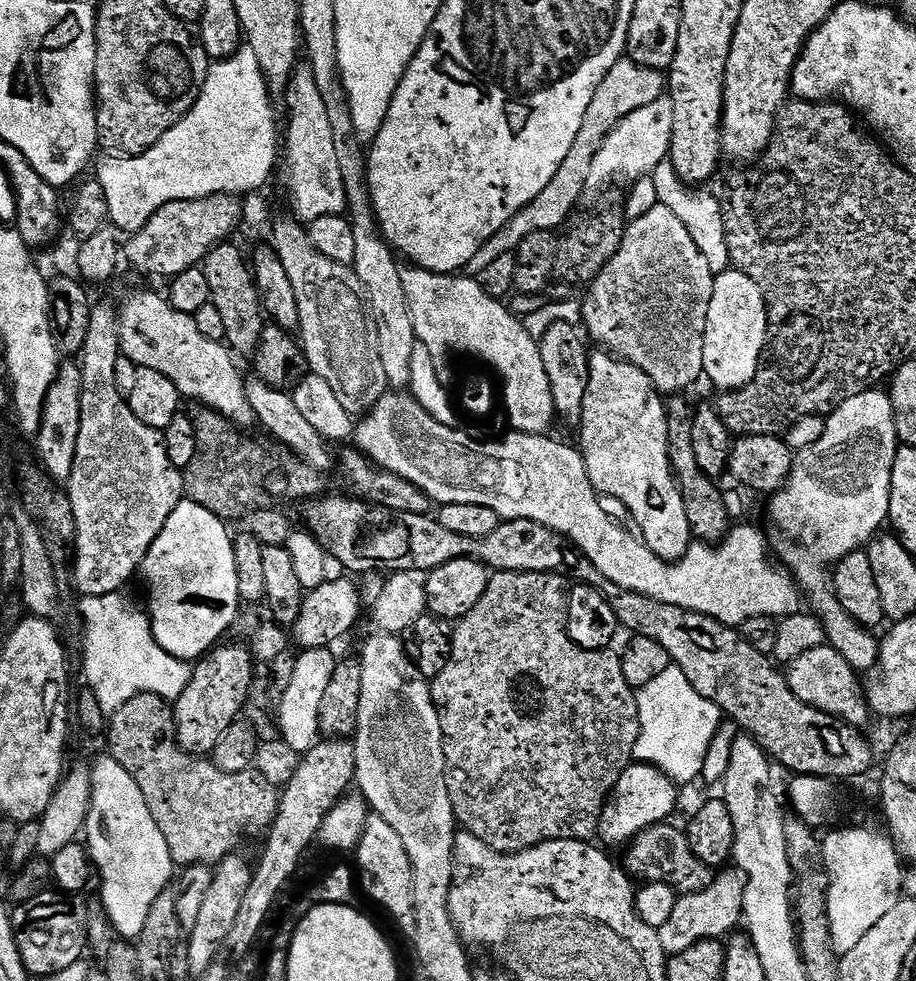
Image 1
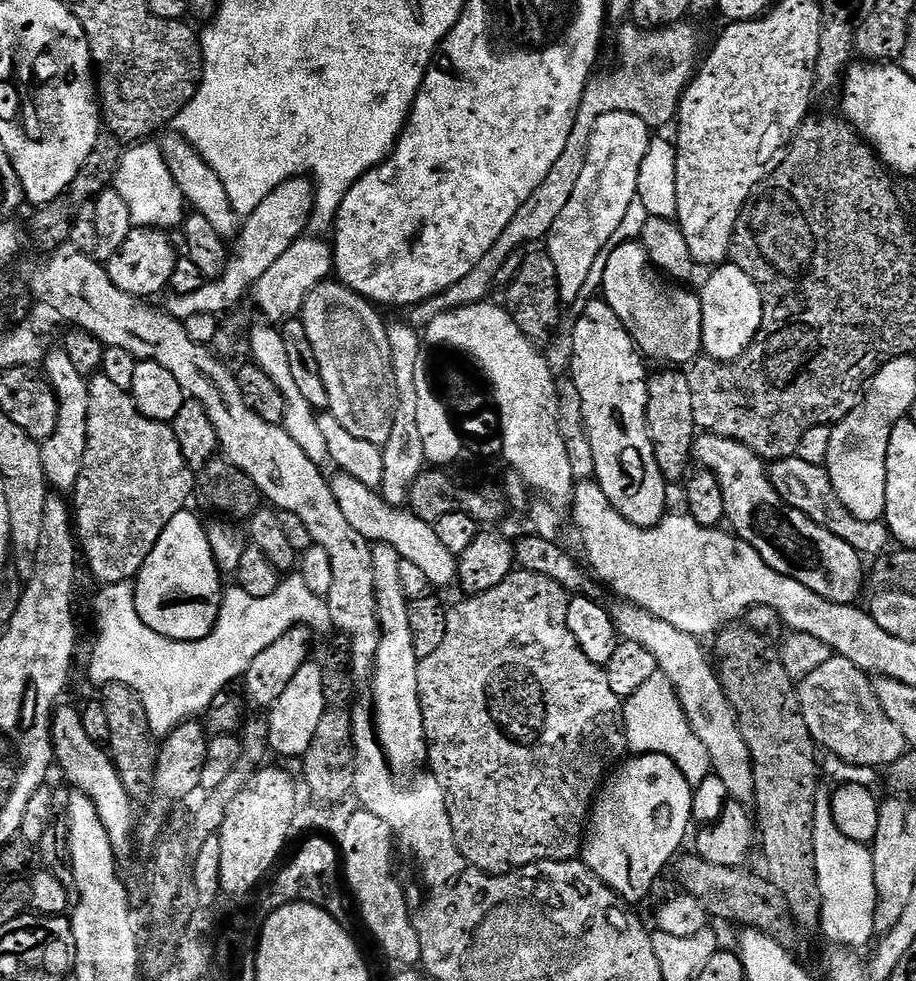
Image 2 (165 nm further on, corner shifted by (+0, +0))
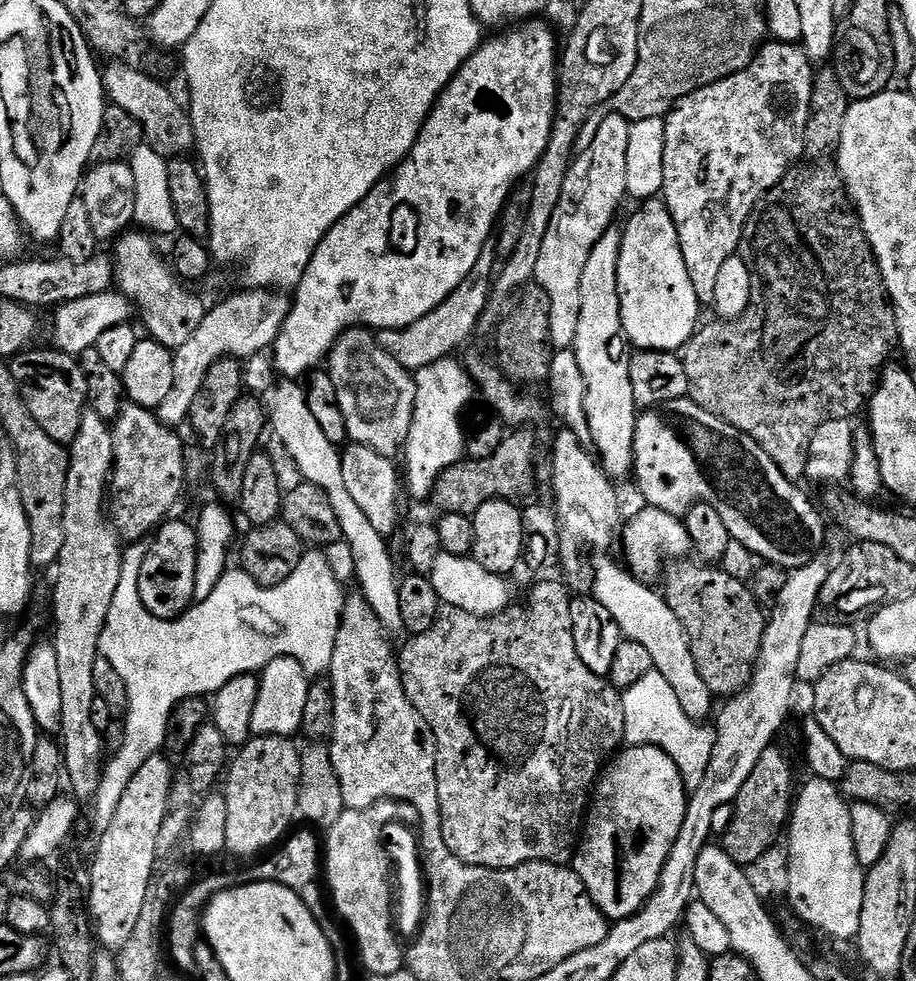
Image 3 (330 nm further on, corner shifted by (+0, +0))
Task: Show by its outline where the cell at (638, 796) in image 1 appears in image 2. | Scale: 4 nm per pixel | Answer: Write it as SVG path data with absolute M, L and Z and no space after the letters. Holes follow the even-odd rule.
M646 752L633 755L631 758L625 759L605 779L595 797L590 813L590 823L586 828L586 847L582 852L582 860L589 870L598 874L604 884L608 885L622 900L636 906L639 900L647 898L652 883L663 874L664 867L672 859L673 861L677 859L676 851L684 844L688 824L693 823L694 788L684 777L680 767L669 756L663 756L657 752Z

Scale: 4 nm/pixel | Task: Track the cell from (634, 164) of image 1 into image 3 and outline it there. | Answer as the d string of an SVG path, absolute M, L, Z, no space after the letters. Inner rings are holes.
M605 115L603 122L598 126L598 134L594 134L594 142L590 142L590 146L583 149L573 159L572 169L568 172L566 182L562 186L562 198L558 202L558 210L554 210L554 218L550 222L550 230L546 230L546 238L542 241L542 254L538 257L538 270L536 271L535 283L542 290L546 290L546 294L550 298L550 338L552 339L553 349L571 349L576 343L576 335L578 334L578 314L582 310L582 270L586 266L586 261L590 258L590 250L594 250L594 246L598 242L598 238L602 238L602 234L606 234L608 228L613 227L616 211L620 208L620 203L626 200L628 196L626 186L626 150L629 145L631 123L624 116Z

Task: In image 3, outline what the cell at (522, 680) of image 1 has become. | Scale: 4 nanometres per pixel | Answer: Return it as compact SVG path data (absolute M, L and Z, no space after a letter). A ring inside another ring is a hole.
M544 580L529 590L528 605L524 612L519 612L516 606L512 606L498 616L485 618L461 608L445 607L434 626L426 630L426 634L405 639L404 649L399 649L400 681L406 698L412 703L414 710L418 710L422 718L426 718L436 739L435 782L438 786L438 798L434 804L440 810L438 834L446 838L448 849L467 865L500 871L533 862L567 865L578 847L582 817L590 803L594 785L606 761L624 744L624 702L621 693L605 677L586 670L582 658L578 658L570 622L572 601L573 597L568 596L567 590L558 581Z

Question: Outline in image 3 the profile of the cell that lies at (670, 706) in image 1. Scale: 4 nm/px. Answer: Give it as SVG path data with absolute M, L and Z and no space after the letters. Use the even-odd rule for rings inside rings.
M655 670L646 674L646 678L634 682L634 686L623 689L622 699L624 744L628 746L649 744L661 748L678 766L685 788L693 790L702 786L702 778L706 778L706 766L710 766L710 754L714 754L715 731L701 721L686 716L673 687Z

